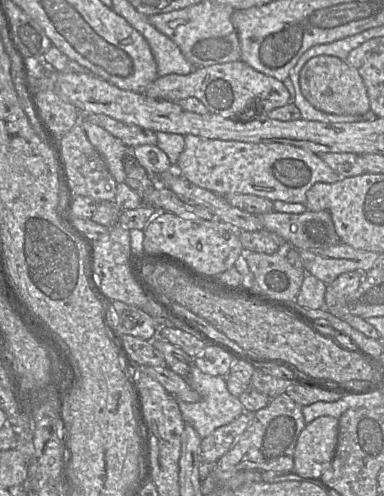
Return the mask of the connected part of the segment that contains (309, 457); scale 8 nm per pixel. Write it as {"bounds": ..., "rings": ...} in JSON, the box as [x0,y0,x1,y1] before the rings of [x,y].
{"bounds":[294,415,339,479],"rings":[[[325,415],[306,424],[294,451],[294,470],[304,477],[320,479],[329,468],[335,454],[339,419]]]}

